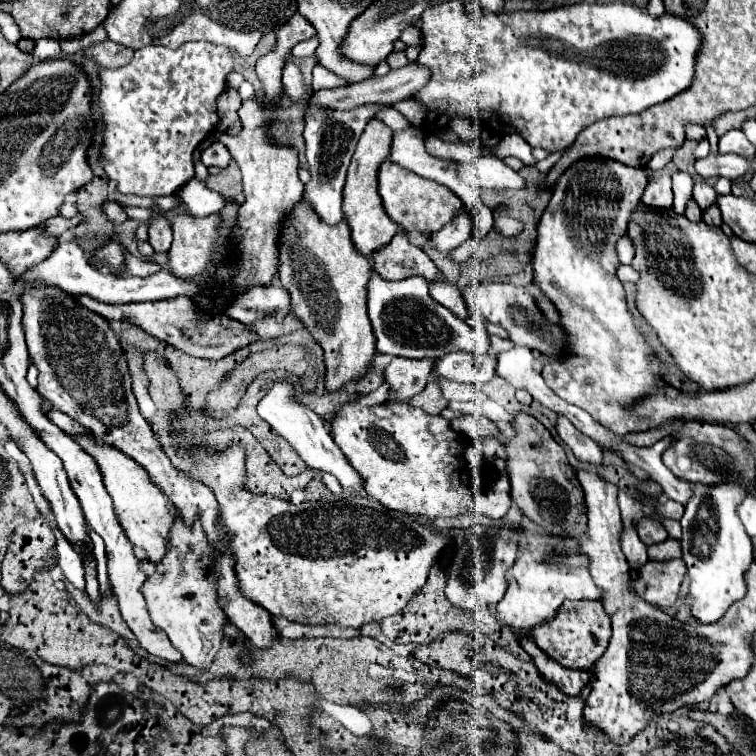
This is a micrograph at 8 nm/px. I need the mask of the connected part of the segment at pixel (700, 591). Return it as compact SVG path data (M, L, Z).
M736 483L714 487L692 485L694 497L688 501L680 519L682 525L682 559L688 567L688 595L692 597L690 613L700 623L714 623L724 617L726 609L746 595L746 569L752 563L752 543L736 513L738 503L746 497Z

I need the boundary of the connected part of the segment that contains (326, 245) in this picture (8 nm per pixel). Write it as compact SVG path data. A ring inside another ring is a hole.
M300 201L292 215L280 235L278 277L292 297L292 313L324 349L324 389L326 393L336 393L346 383L360 379L376 355L376 341L366 311L370 261L350 245L346 221L334 227L326 225L306 201Z

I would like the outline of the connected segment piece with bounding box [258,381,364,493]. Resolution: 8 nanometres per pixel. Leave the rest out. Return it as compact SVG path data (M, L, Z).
M276 381L274 387L270 389L270 393L258 403L258 413L264 421L268 421L288 443L290 447L306 461L306 465L310 469L318 469L324 473L332 473L340 485L344 489L350 489L354 493L364 493L362 489L362 477L358 477L358 473L352 469L352 465L346 461L344 453L338 449L338 445L334 443L334 439L328 433L326 423L312 413L308 407L298 405L292 397L292 385L286 381Z

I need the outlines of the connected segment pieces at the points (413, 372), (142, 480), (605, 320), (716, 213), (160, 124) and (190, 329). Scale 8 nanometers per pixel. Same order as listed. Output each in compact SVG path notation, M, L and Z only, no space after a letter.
M394 357L390 365L384 369L384 381L390 385L392 401L410 401L414 395L418 395L430 379L432 365L432 359L416 361Z
M92 435L80 437L80 439L76 439L76 443L80 443L82 449L86 453L90 453L96 459L96 463L100 465L104 485L116 507L116 517L118 517L122 529L126 531L130 543L136 547L138 555L146 561L158 563L166 555L166 545L170 539L170 525L174 521L174 515L172 515L174 507L170 505L166 495L150 481L148 473L140 465L136 465L128 455L124 455L122 451L112 449L108 445L96 445L92 441Z
M580 159L576 161L572 167L566 169L566 173L558 179L558 183L554 185L552 189L552 199L546 207L546 211L542 213L540 217L540 223L538 223L538 241L536 241L536 249L532 253L532 283L540 287L540 291L556 305L558 313L560 313L560 325L562 329L566 329L566 333L570 333L570 349L566 349L566 361L554 361L550 365L544 365L542 369L542 377L546 381L546 385L562 399L566 399L568 403L576 405L576 407L582 407L584 411L590 413L590 417L596 421L596 423L602 423L602 427L606 427L608 431L612 431L614 435L626 435L626 433L638 433L638 431L648 431L654 427L654 423L650 421L644 421L642 417L638 417L634 411L630 411L642 397L648 397L650 393L656 393L658 389L658 381L662 379L662 375L666 373L666 367L656 359L652 347L646 343L646 339L642 337L642 333L636 329L634 325L634 319L632 319L632 313L628 311L628 305L626 305L626 293L624 293L624 287L622 287L622 281L616 277L616 267L620 265L618 261L618 253L616 253L616 243L622 235L626 235L626 229L628 229L628 223L630 223L630 213L638 207L640 203L640 197L646 189L646 175L644 175L644 169L636 169L636 167L628 167L628 165L622 165L618 161L604 161L604 159Z
M712 205L710 209L706 209L702 217L704 217L704 221L706 221L708 225L712 225L712 227L722 227L722 217L720 217L720 209L718 209L716 205Z
M206 41L186 43L178 49L166 49L164 45L150 45L138 49L132 61L120 69L100 69L100 109L102 109L102 141L100 141L100 165L108 181L116 183L116 191L122 195L176 195L194 175L192 153L218 125L216 99L226 91L226 75L234 69L232 51L226 45L214 45Z
M86 295L74 297L82 307L90 309L92 313L98 313L100 317L106 317L106 321L130 321L132 325L140 327L144 333L152 335L154 339L166 341L168 345L192 355L192 357L206 357L206 359L222 359L250 343L256 343L260 337L250 331L240 321L234 321L230 317L214 317L198 311L194 303L188 297L172 297L172 301L150 301L150 303L102 303L94 301Z

